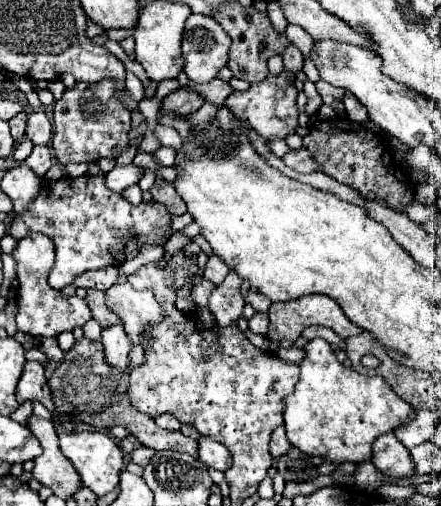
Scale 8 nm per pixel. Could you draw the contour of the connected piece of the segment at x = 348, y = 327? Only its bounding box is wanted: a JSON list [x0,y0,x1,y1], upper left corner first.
[268,294,362,342]

